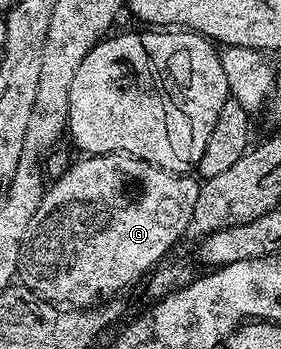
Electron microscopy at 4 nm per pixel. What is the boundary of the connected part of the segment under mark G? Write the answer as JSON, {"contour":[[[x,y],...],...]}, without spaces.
{"contour":[[[109,152],[108,154],[100,154],[99,156],[86,154],[78,159],[82,160],[76,161],[75,164],[73,161],[55,179],[59,180],[55,184],[51,183],[47,187],[45,194],[42,195],[42,201],[32,218],[30,231],[27,232],[26,240],[22,243],[22,253],[18,259],[17,279],[20,281],[21,287],[31,288],[43,300],[49,300],[58,306],[94,306],[103,298],[110,298],[118,294],[121,288],[128,287],[133,280],[140,279],[139,281],[141,281],[151,269],[167,259],[168,253],[166,251],[182,235],[184,237],[187,235],[190,219],[192,218],[192,210],[196,206],[196,198],[198,197],[199,181],[193,175],[169,172],[163,168],[158,168],[152,162],[144,162],[140,158],[130,156],[127,152]]]}

